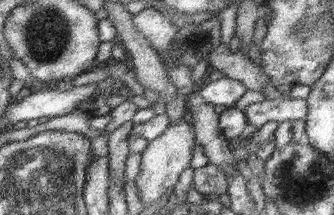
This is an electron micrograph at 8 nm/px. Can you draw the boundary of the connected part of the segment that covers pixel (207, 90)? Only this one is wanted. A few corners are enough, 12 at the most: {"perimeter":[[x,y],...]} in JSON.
{"perimeter":[[226,76],[198,86],[214,106],[234,107],[246,90]]}

